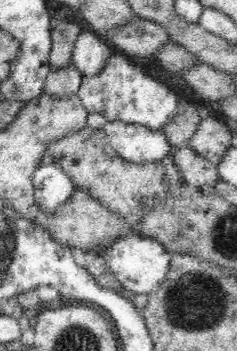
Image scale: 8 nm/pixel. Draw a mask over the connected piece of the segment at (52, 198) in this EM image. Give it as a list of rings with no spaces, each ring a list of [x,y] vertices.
[[[49,159],[36,168],[33,186],[35,202],[45,212],[55,212],[67,204],[76,189],[73,180]]]

